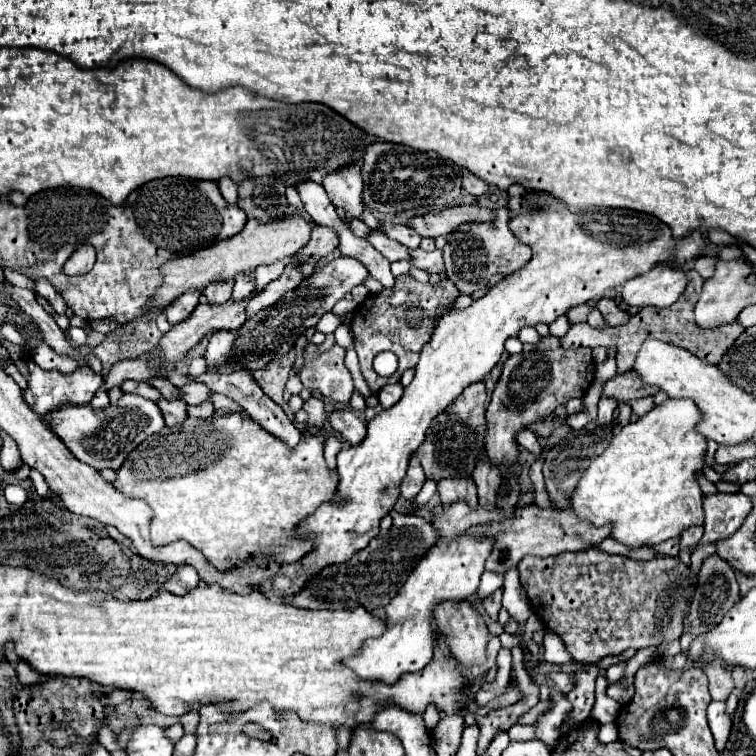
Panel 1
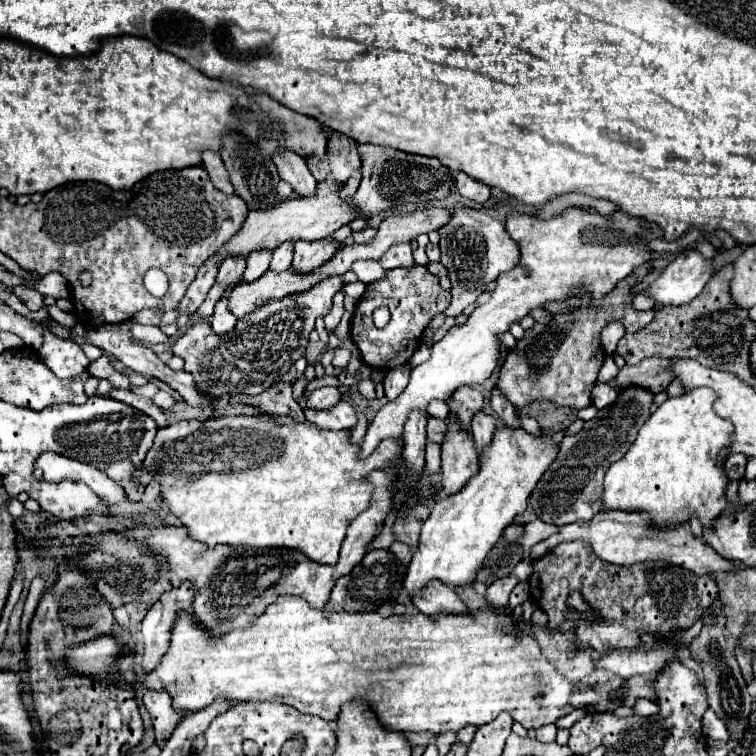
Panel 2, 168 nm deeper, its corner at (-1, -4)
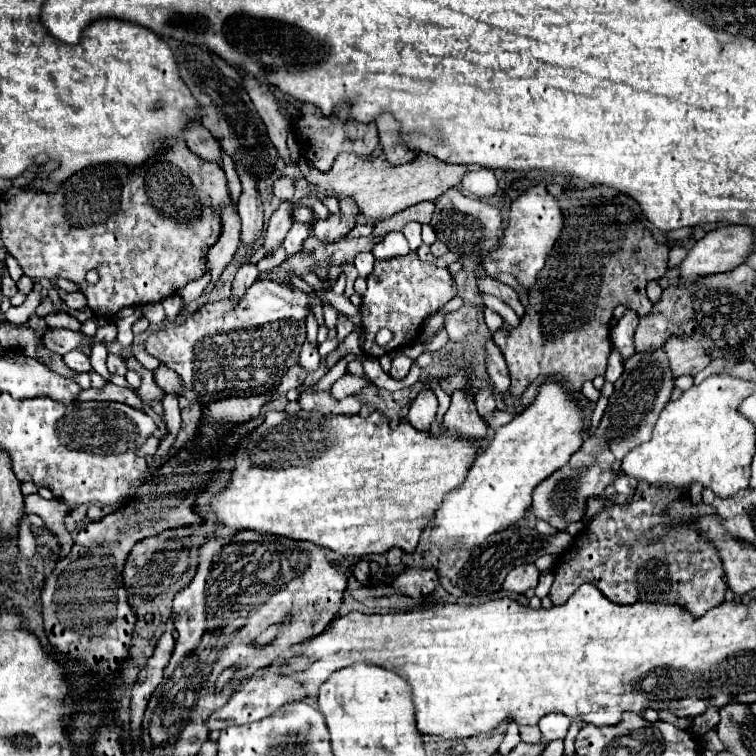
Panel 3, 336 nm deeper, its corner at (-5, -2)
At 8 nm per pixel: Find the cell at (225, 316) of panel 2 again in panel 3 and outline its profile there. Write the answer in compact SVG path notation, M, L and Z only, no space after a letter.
M248 259L240 265L238 273L236 273L236 279L234 279L234 285L232 285L232 295L236 297L242 297L242 293L258 279L258 267L256 263L250 263Z

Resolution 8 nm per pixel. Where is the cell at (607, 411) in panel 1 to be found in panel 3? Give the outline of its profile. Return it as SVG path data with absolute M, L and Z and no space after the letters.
M612 347L612 353L610 353L610 357L608 357L608 371L606 371L606 379L608 381L616 381L616 377L620 377L622 375L622 369L624 369L624 365L622 365L622 355L620 355L620 351L616 349L616 347Z

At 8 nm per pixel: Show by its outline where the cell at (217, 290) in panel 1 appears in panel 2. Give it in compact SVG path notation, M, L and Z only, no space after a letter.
M236 257L236 259L226 259L226 261L220 265L216 281L226 285L226 293L228 293L234 285L240 283L240 275L244 273L244 267L246 267L246 259L244 259L244 257L242 257L242 259L238 259L238 257Z

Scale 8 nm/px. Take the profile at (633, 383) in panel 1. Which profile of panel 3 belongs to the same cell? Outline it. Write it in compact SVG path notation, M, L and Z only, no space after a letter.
M670 337L664 349L670 359L674 377L696 375L712 361L712 357L706 357L706 353L702 353L702 345L698 345L694 337Z

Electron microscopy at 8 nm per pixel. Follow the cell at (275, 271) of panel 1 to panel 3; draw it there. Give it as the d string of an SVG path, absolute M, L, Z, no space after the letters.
M296 221L294 225L292 225L292 229L288 231L288 235L286 235L286 239L284 239L284 247L286 247L286 251L288 251L288 255L292 255L292 253L298 253L300 251L300 247L302 247L302 243L306 241L306 237L310 235L310 225L302 225L300 221Z

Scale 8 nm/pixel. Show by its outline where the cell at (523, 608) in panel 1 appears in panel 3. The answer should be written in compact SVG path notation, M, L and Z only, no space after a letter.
M550 713L546 717L542 717L542 721L538 723L542 737L546 741L554 741L554 739L564 739L566 731L570 727L570 717L562 715L562 713Z

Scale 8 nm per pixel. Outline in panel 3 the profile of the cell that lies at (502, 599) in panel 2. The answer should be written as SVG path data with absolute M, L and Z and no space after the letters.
M534 563L514 567L514 569L508 573L508 577L506 577L502 589L504 589L504 591L512 591L512 593L524 593L524 591L534 589L534 587L538 585L538 575L540 575L540 571L536 569Z

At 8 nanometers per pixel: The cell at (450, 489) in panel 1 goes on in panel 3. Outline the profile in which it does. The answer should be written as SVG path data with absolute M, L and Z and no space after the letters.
M452 393L452 403L442 423L448 433L464 439L482 439L488 431L486 423L476 411L474 397L470 397L470 393Z

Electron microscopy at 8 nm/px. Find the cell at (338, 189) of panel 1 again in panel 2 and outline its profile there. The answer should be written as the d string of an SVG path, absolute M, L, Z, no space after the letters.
M330 131L326 159L320 163L310 161L308 165L310 165L310 171L318 183L332 177L338 187L344 187L348 183L348 179L352 177L352 173L356 173L360 169L356 141L342 135L342 133Z

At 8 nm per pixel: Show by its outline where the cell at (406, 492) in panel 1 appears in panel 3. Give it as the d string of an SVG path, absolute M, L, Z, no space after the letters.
M422 389L422 393L418 393L418 397L410 403L410 411L408 411L408 421L420 429L420 431L430 431L430 423L436 417L436 409L438 409L438 399L430 389Z

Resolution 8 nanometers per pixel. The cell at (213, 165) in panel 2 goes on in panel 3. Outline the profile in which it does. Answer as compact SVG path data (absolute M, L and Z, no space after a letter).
M188 123L184 129L184 139L186 145L192 153L206 161L220 161L220 147L216 139L210 135L208 129L204 129L200 123Z

